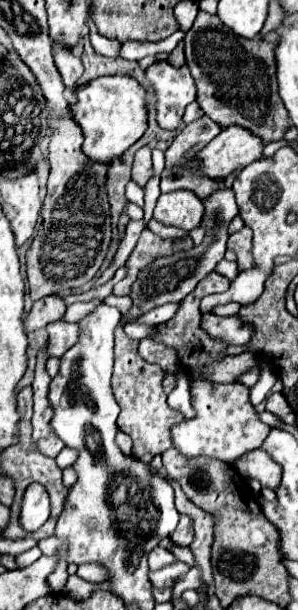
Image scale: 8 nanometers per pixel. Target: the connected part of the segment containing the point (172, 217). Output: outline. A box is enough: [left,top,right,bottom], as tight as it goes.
[153,189,203,231]

